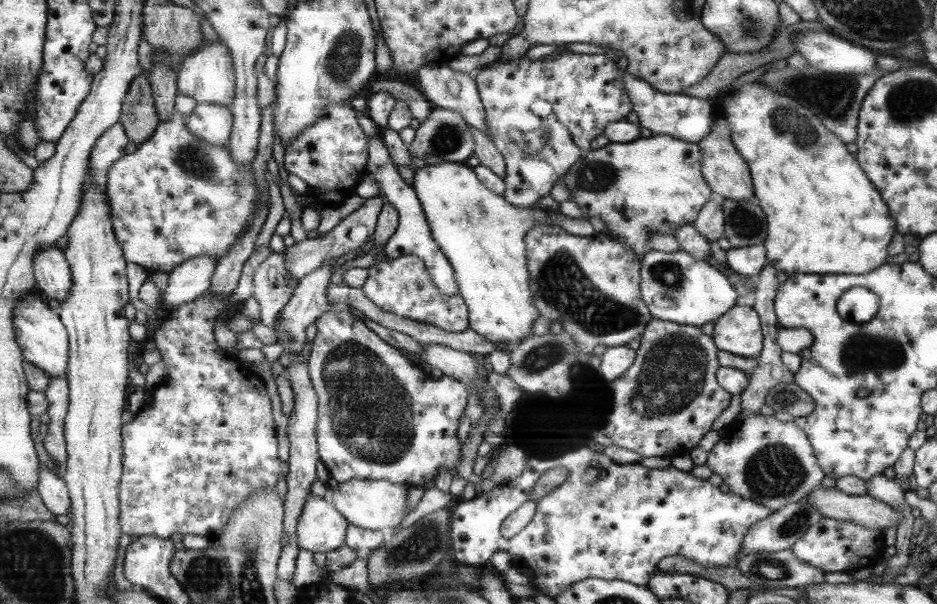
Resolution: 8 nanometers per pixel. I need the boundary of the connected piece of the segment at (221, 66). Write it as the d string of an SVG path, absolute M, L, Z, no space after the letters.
M204 40L204 45L190 54L183 62L181 70L177 72L179 92L184 92L194 98L197 100L197 104L209 102L229 107L236 98L235 93L237 92L236 70L233 67L233 57L230 50L222 45L222 40L218 40L218 43L215 44Z

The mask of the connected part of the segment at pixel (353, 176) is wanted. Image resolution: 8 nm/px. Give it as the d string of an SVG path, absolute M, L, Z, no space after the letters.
M349 103L327 104L321 118L303 130L285 147L285 168L308 186L308 195L325 207L337 208L345 198L354 197L369 162L369 142L358 122L357 111Z

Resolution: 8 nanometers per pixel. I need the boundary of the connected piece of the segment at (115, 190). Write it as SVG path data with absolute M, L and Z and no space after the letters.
M176 114L159 124L155 133L140 144L134 154L127 153L110 171L108 193L117 237L129 262L148 272L172 272L180 263L196 255L208 255L218 262L245 231L257 207L258 185L251 166L237 166L226 145L212 146L200 140L186 128L185 122L186 118Z

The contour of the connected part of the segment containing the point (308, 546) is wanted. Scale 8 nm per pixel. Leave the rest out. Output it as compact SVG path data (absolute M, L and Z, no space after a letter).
M308 493L302 516L296 524L296 537L300 549L310 552L336 550L345 542L346 528L350 522L342 516L333 502Z

